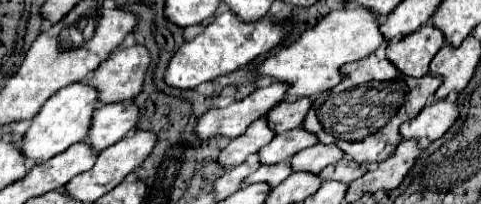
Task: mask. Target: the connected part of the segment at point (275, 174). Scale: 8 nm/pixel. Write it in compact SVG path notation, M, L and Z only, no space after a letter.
M282 161L278 165L262 165L256 173L252 173L246 181L246 185L250 183L268 183L270 187L276 187L278 183L282 183L286 177L292 175L292 169L288 169L288 161Z

